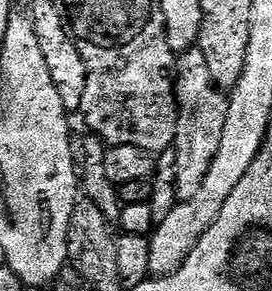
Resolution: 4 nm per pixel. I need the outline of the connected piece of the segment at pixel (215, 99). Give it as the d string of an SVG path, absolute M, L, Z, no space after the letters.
M192 48L178 55L175 68L175 103L179 109L179 119L173 149L177 172L175 187L181 202L189 200L196 192L201 192L201 184L205 184L209 164L213 164L213 156L217 156L217 147L221 144L225 129L227 100L228 95L215 86L213 77L209 74L205 52Z

